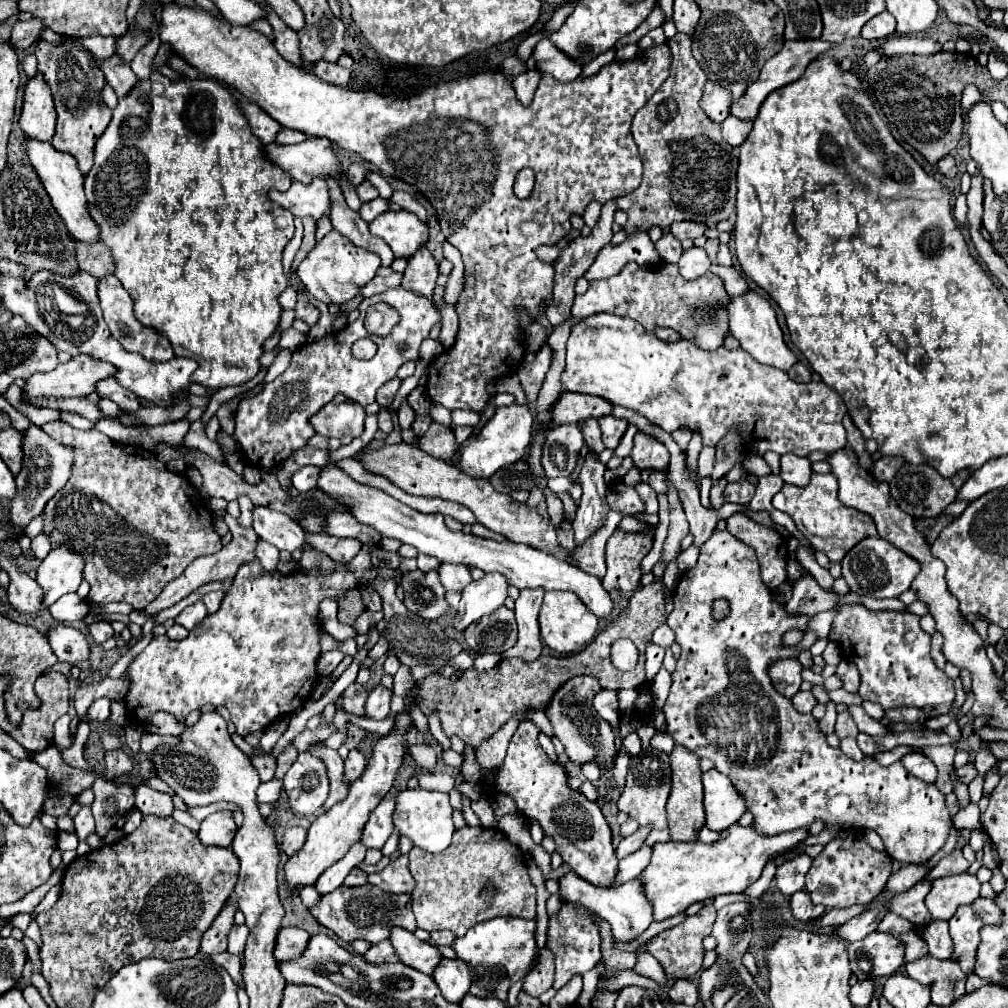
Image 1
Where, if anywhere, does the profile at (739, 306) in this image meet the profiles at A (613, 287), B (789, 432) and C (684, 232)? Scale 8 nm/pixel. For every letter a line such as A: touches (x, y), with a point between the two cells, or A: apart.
A: touches (728, 315)
B: touches (762, 362)
C: apart

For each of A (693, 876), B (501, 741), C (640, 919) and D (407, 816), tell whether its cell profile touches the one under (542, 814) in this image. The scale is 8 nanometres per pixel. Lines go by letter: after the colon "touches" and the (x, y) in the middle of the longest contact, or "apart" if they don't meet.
A: apart
B: touches (508, 744)
C: touches (590, 881)
D: apart

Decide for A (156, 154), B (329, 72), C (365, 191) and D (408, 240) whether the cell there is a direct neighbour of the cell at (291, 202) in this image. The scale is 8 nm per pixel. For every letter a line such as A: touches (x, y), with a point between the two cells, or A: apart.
A: touches (276, 202)
B: apart
C: apart
D: apart

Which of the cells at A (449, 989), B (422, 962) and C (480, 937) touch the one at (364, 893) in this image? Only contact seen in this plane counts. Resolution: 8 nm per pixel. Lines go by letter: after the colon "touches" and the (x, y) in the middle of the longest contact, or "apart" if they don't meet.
A: apart
B: touches (401, 927)
C: apart

